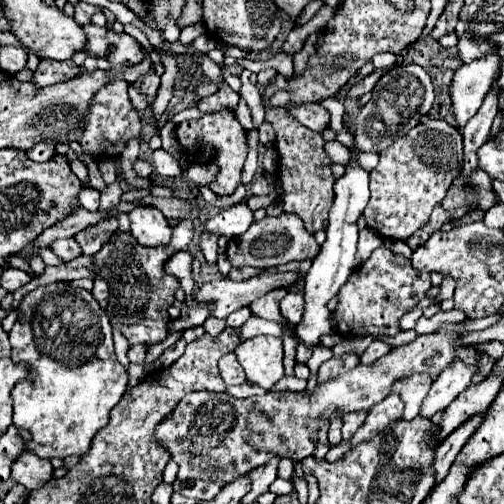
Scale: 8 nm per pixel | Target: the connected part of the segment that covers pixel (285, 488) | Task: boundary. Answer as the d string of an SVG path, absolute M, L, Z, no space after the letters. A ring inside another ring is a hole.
M277 478L269 487L269 491L275 493L276 495L285 495L292 492L294 489L294 484L292 481L286 481Z

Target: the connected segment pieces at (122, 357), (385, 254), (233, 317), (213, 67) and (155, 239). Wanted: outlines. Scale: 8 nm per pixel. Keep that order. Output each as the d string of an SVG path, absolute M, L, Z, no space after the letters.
M114 327L112 329L112 337L114 337L114 349L116 349L116 357L118 357L118 361L128 369L128 357L126 357L126 351L128 351L128 347L130 347L130 343L126 341L126 337L120 333L120 329L118 327Z
M386 247L372 251L370 259L360 265L338 291L338 305L334 311L336 329L342 337L354 335L396 335L398 321L404 313L414 309L424 293L430 289L430 273L418 273L412 269L410 261L402 255L392 253Z
M246 307L246 309L238 309L238 311L234 311L234 313L230 313L230 315L226 317L226 327L240 329L248 319L250 319L250 309L248 309L248 307Z
M200 55L200 65L202 65L204 75L206 75L210 81L222 83L222 71L220 71L220 67L218 67L212 59L208 59L206 55Z
M138 207L128 213L130 233L142 247L164 247L172 239L172 227L162 213L150 207Z

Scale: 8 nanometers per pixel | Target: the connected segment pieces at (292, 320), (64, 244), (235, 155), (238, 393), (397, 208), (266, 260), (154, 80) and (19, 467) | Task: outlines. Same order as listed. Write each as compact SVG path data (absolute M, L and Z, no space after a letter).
M290 291L282 301L280 301L280 313L282 317L294 327L300 317L302 317L302 309L304 309L304 299L298 291Z
M56 239L50 245L50 249L62 261L72 261L72 259L76 259L76 257L82 255L82 249L80 249L80 245L74 239Z
M220 111L220 113L208 113L198 121L182 121L176 127L176 139L178 143L184 147L184 151L194 149L196 139L202 139L202 143L210 143L214 145L214 149L218 151L216 155L216 163L220 165L220 173L216 177L216 181L210 185L210 189L216 195L232 195L236 191L236 187L240 185L240 173L242 173L242 165L248 153L246 147L246 131L242 129L242 125L234 119L232 111Z
M246 381L238 387L228 387L226 393L230 393L230 397L236 397L236 399L246 399L246 397L252 397L252 395L264 395L266 389L258 389L258 385L250 385Z
M424 119L414 129L410 129L404 137L394 141L388 149L378 153L380 161L370 171L370 191L372 197L364 209L364 217L370 229L388 239L406 239L422 225L428 223L432 209L446 195L452 179L462 171L462 135L456 127L448 125L442 119Z
M282 213L278 217L266 215L262 221L252 223L244 235L230 239L228 249L226 249L226 255L234 267L250 265L256 269L278 267L290 261L314 259L318 253L320 253L320 245L316 243L316 239L310 233L306 233L304 225L300 223L296 215L288 215L288 213Z
M150 71L148 75L144 75L142 77L142 83L140 83L140 93L144 93L146 97L156 97L156 91L158 91L158 87L160 87L160 77L154 73L154 71Z
M30 451L22 453L22 457L18 457L18 461L12 465L12 479L24 485L26 489L40 489L44 483L52 479L52 473L52 463L34 457Z

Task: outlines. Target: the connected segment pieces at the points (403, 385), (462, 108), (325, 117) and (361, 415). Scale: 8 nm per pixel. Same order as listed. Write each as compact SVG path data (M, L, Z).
M412 375L412 377L406 377L406 379L394 383L392 391L400 393L400 397L406 405L404 415L402 415L404 421L412 421L418 415L418 409L422 405L422 399L430 391L430 385L432 385L432 379L428 375Z
M488 53L486 57L456 69L454 79L450 83L450 101L452 117L456 119L458 129L464 129L466 121L478 113L482 99L486 97L492 81L498 75L500 59L496 53Z
M300 105L298 109L290 109L290 113L294 113L302 125L318 133L326 131L330 125L330 111L326 111L322 105Z
M358 411L358 413L348 413L344 417L344 425L342 425L342 437L344 441L350 441L352 435L356 433L356 429L362 425L362 421L366 419L366 413L364 411Z

